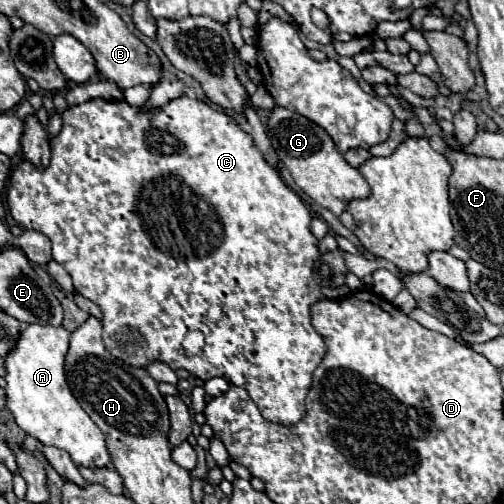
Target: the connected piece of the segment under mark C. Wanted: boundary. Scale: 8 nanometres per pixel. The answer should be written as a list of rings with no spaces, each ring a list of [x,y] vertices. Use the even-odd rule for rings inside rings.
[[[175,98],[163,108],[155,108],[145,114],[141,114],[139,108],[133,108],[125,102],[111,100],[89,100],[85,104],[67,108],[63,112],[63,128],[59,136],[51,142],[49,168],[39,170],[27,160],[23,160],[11,174],[7,204],[17,224],[21,224],[25,230],[37,230],[51,240],[53,260],[59,262],[71,274],[75,290],[101,308],[103,344],[119,360],[137,368],[145,368],[151,362],[165,362],[171,370],[183,368],[189,374],[201,378],[203,382],[221,376],[227,382],[245,388],[251,400],[261,410],[263,418],[267,418],[269,422],[293,426],[305,416],[305,396],[311,386],[313,370],[319,366],[321,358],[327,352],[323,338],[315,332],[311,324],[311,306],[321,298],[321,288],[311,276],[313,262],[321,254],[317,248],[319,240],[311,234],[311,214],[303,206],[301,198],[287,188],[279,172],[265,162],[253,138],[247,132],[243,132],[225,112],[213,110],[209,104],[193,98]],[[213,304],[221,306],[223,310],[219,322],[207,320],[207,310]],[[191,330],[201,330],[205,334],[203,358],[185,358],[183,338]]]

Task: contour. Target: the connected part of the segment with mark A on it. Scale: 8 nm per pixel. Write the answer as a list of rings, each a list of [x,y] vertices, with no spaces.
[[[27,324],[21,330],[21,338],[11,354],[5,358],[7,370],[7,410],[19,428],[37,438],[45,446],[55,446],[71,456],[75,466],[85,468],[105,468],[109,466],[109,452],[105,446],[105,436],[97,424],[79,406],[77,398],[71,394],[65,380],[65,354],[69,344],[69,332],[59,326],[39,326]]]

